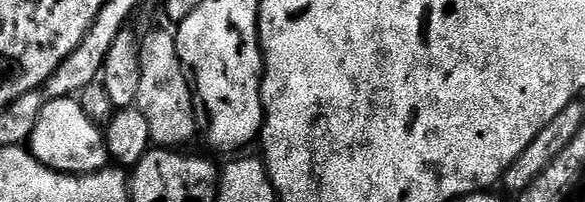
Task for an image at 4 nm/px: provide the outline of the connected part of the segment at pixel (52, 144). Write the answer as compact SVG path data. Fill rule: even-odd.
M59 98L42 106L35 122L31 151L40 164L66 174L100 172L110 163L104 131L84 113L77 98Z

